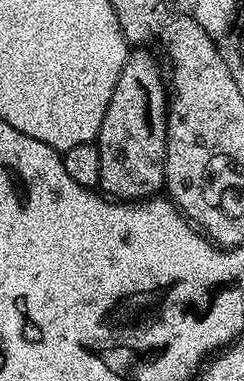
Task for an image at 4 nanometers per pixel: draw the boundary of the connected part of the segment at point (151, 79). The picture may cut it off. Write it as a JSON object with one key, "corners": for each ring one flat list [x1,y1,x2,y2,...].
{"corners":[[145,46,130,51,95,141,101,163,100,191,122,202,152,197,162,191,165,183,167,80,159,60,157,65,149,52,152,51]]}

